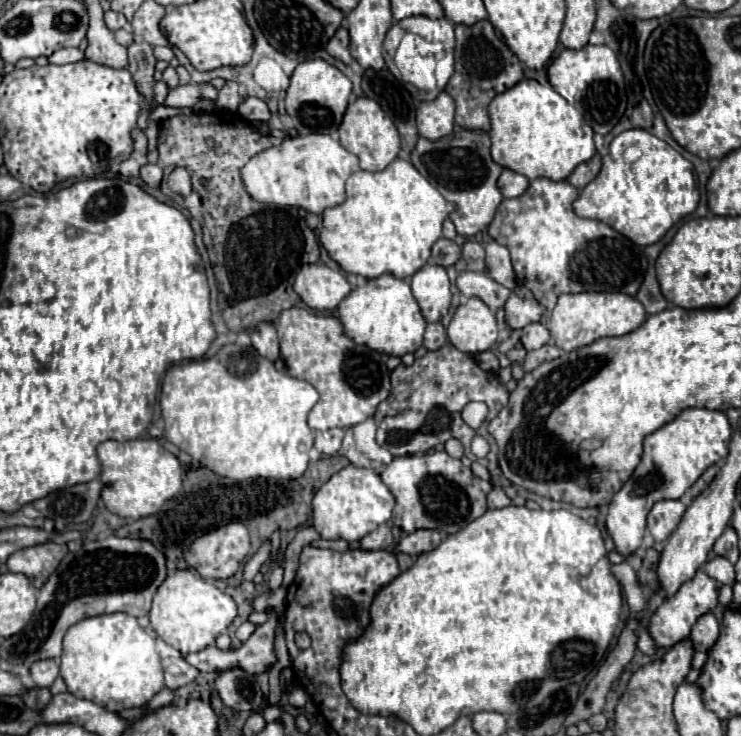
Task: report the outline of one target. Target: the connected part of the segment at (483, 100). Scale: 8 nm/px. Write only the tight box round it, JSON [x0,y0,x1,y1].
[444,20,524,132]

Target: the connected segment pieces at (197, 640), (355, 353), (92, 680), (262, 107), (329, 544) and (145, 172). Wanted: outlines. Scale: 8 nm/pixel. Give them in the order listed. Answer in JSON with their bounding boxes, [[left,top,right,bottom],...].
[[150,570,236,654],[276,308,390,434],[60,612,164,710],[238,96,270,122],[312,540,350,552],[140,164,162,186]]

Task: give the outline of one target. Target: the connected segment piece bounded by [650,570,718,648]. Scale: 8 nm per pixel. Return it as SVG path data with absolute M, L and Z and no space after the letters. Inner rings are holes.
M698 570L696 576L684 582L674 596L664 598L662 604L650 616L650 636L654 636L654 644L658 644L658 648L672 648L676 642L688 638L696 620L718 604L716 592L718 592L718 582L706 576L704 570Z

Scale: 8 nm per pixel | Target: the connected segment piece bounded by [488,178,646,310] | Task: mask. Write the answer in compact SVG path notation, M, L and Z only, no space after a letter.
M536 178L530 180L530 186L522 196L504 198L502 204L498 206L494 220L488 226L488 234L492 236L492 240L500 242L510 250L514 272L524 276L522 284L532 290L534 298L546 310L552 310L556 306L558 296L564 292L624 292L634 296L644 280L646 272L644 250L600 220L578 218L572 208L572 202L576 198L578 188L574 188L570 182Z

